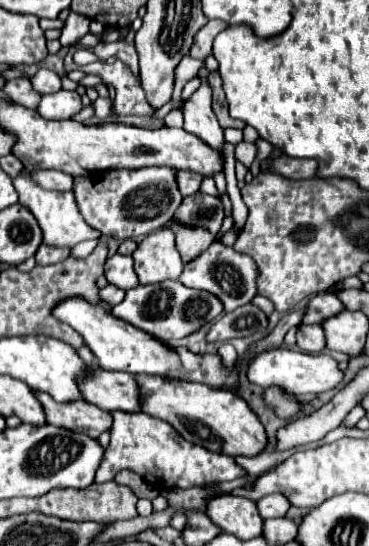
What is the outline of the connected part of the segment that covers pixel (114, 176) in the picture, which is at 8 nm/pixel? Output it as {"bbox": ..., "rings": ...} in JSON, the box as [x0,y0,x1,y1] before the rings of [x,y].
{"bbox":[74,166,182,240],"rings":[[[166,166],[108,170],[100,174],[96,172],[74,188],[74,196],[86,224],[118,240],[140,238],[162,228],[174,216],[174,210],[182,202],[182,196],[178,194],[178,186],[174,182],[174,170]]]}

